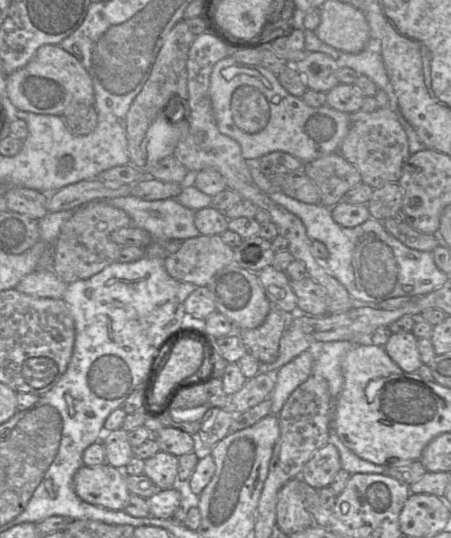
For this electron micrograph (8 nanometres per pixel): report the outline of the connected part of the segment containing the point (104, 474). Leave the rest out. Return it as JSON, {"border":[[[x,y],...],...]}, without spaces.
{"border":[[[107,463],[80,467],[73,488],[83,501],[109,510],[124,510],[131,496],[124,471]]]}

